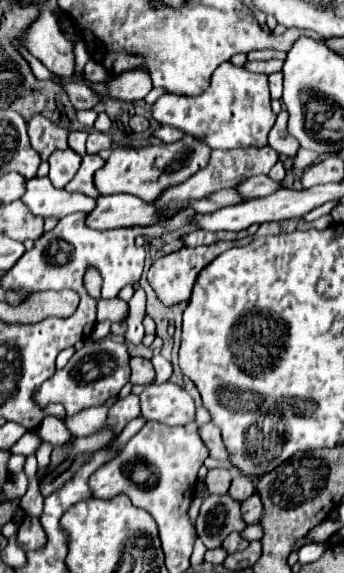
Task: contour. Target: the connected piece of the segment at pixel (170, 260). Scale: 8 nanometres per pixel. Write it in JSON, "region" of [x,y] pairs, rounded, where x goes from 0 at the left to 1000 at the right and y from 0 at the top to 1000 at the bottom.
{"region":[[[622,422],[610,429],[576,429],[564,436],[517,436],[517,440],[494,440],[494,443],[477,443],[471,450],[448,454],[448,461],[436,464],[430,471],[430,492],[436,499],[448,503],[459,524],[500,538],[523,527],[547,527],[552,524],[552,510],[558,510],[558,499],[564,499],[564,489],[576,482],[576,475],[610,461],[640,440],[651,440],[657,433],[669,433],[674,422]]]}

